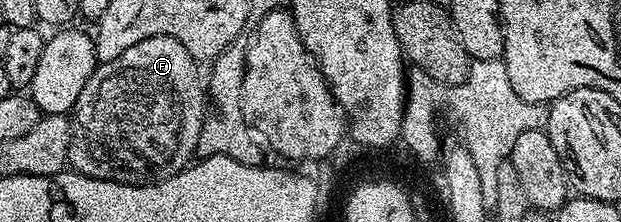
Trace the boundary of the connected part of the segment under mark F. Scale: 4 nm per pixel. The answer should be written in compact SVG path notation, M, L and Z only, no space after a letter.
M153 36L149 40L141 40L141 44L133 44L133 48L125 48L117 60L99 62L95 67L93 76L81 88L81 96L77 96L77 104L71 119L71 143L67 153L67 166L76 174L84 174L90 178L108 178L121 184L133 184L134 186L150 186L153 182L160 182L177 172L181 172L191 161L199 144L199 133L203 127L205 111L205 86L199 83L200 63L188 52L185 44L173 40L169 36Z

